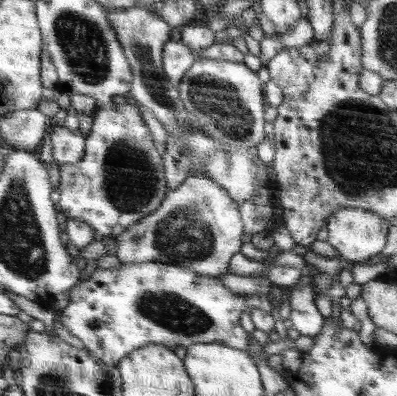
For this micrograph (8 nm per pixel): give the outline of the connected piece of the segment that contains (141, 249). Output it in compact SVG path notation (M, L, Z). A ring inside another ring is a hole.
M203 170L191 174L178 189L168 190L160 206L147 217L131 224L117 237L116 257L121 263L160 262L162 264L177 265L190 269L201 275L211 277L228 274L232 256L240 253L242 246L243 224L239 215L238 205L227 192L215 182L212 182Z

